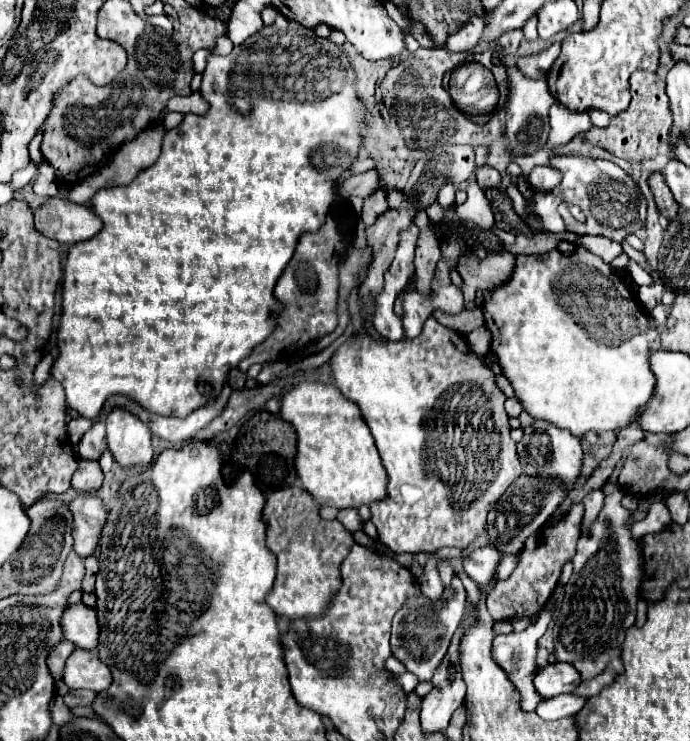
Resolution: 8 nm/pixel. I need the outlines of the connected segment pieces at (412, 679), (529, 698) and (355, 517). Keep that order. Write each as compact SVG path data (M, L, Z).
M411 672L399 674L399 676L397 676L397 680L401 682L401 686L403 686L403 690L405 690L405 692L413 692L413 690L415 690L415 686L419 684L419 678L417 678L415 674L411 674Z
M543 608L541 610L541 616L537 620L537 624L529 626L527 630L523 632L509 632L509 634L499 634L495 636L493 640L493 656L495 656L495 662L507 672L509 680L517 686L517 690L521 692L521 708L523 710L535 710L539 702L543 702L543 696L537 692L533 680L535 680L535 672L537 672L537 662L535 662L535 656L537 656L537 642L539 638L545 634L547 626L551 624L553 620L553 608Z
M341 510L341 512L337 514L337 520L343 522L343 526L349 528L351 532L363 530L363 520L361 520L361 516L357 514L357 510Z

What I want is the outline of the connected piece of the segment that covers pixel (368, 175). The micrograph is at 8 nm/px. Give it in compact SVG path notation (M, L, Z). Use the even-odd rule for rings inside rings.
M367 170L363 174L353 174L349 176L349 180L343 182L343 188L359 198L369 198L377 188L379 188L379 172L377 170Z

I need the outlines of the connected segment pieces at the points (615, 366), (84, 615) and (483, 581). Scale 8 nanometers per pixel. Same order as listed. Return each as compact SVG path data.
M579 248L571 256L563 256L559 250L551 250L549 254L543 254L543 256L517 256L513 276L509 278L509 282L505 282L503 286L493 290L493 298L491 298L491 302L487 302L483 306L483 314L485 314L485 326L489 328L489 332L493 336L491 350L495 352L503 374L511 380L511 384L515 388L515 396L521 400L523 408L535 420L545 420L557 428L569 430L575 438L581 440L587 432L595 432L595 434L615 432L625 426L631 426L633 422L637 422L641 408L653 398L657 380L655 380L653 372L649 370L649 356L651 356L653 344L659 340L659 332L649 326L647 310L641 306L637 296L619 280L619 276L615 276L613 272L607 274L607 264L599 256L591 254L585 248Z
M69 604L63 614L65 640L73 642L83 650L95 650L99 644L99 622L97 610L85 604Z
M491 544L481 550L469 552L469 556L463 562L463 568L471 580L475 580L479 586L489 586L495 582L497 566L501 560L501 552Z

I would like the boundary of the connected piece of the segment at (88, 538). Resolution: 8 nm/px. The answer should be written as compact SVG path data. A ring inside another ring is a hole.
M79 494L71 504L75 552L81 558L95 554L101 542L101 532L107 520L105 502L97 494Z

